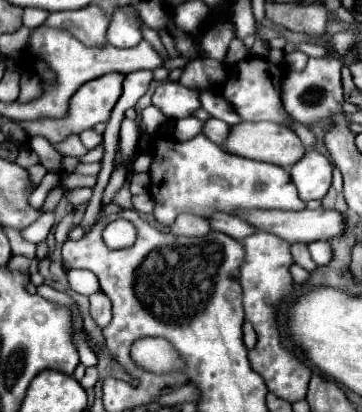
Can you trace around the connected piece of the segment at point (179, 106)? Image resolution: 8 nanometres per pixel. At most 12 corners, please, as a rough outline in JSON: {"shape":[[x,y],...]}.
{"shape":[[178,81],[156,87],[152,105],[168,120],[186,118],[200,107],[198,91]]}

